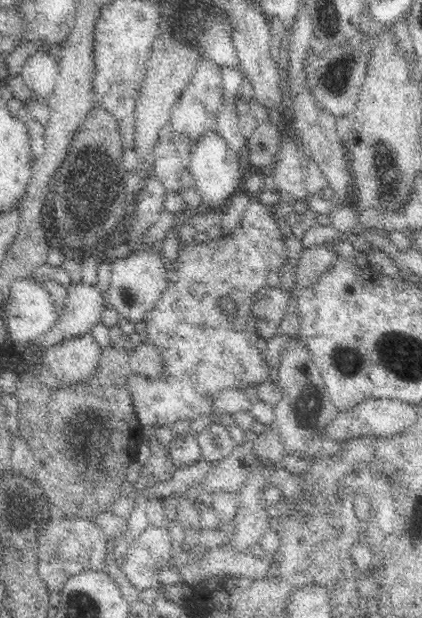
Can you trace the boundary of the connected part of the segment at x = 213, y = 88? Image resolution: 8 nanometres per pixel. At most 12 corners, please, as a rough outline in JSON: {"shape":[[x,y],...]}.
{"shape":[[206,59],[172,109],[187,143],[212,131],[223,110],[221,71]]}

